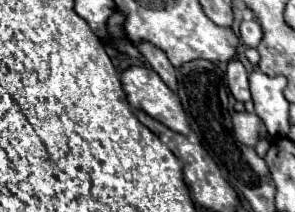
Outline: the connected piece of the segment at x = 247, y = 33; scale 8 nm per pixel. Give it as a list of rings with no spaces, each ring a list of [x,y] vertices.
[[[250,20],[250,22],[242,22],[240,24],[240,38],[246,46],[250,48],[256,48],[258,42],[262,40],[262,26],[256,22],[256,20]]]

